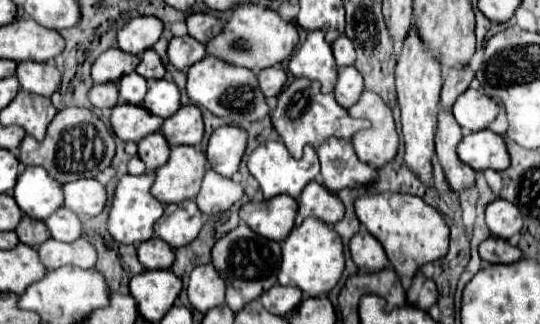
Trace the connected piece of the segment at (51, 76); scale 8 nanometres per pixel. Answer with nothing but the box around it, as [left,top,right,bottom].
[17,62,61,96]

